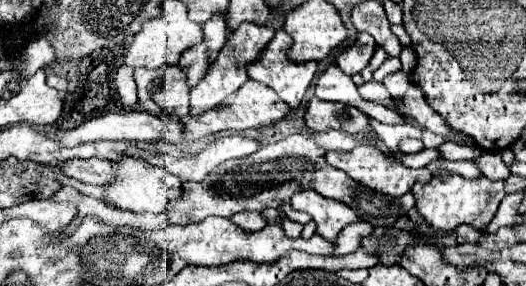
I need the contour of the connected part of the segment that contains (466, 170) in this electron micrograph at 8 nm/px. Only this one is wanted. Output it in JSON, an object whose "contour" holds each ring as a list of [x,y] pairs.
{"contour":[[[437,160],[437,162],[431,162],[431,164],[427,164],[427,170],[431,170],[431,172],[437,172],[437,170],[441,170],[441,168],[449,168],[450,171],[458,173],[467,179],[476,179],[482,176],[477,165],[469,160],[445,160],[445,162],[439,162],[439,160]]]}

